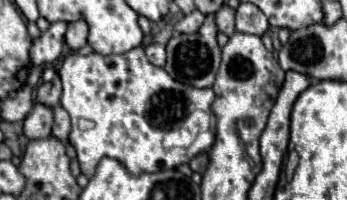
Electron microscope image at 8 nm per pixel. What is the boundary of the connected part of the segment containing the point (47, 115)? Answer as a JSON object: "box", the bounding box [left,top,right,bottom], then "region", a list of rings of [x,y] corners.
{"box":[24,103,52,139],"region":[[[36,103],[30,115],[24,119],[24,133],[28,139],[48,137],[52,131],[52,107],[44,107],[44,103]]]}

